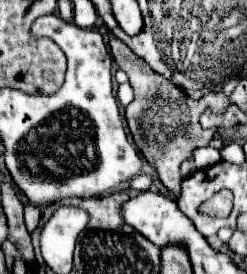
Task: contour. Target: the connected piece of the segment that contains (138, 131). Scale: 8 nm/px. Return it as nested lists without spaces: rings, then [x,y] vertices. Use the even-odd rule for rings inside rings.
[[[109,34],[109,46],[111,46],[111,54],[113,54],[117,66],[125,74],[129,74],[129,84],[135,92],[135,100],[125,108],[125,118],[127,118],[129,130],[133,134],[133,140],[139,146],[139,150],[143,152],[143,156],[147,158],[147,162],[151,166],[155,166],[161,182],[169,188],[173,198],[177,198],[179,190],[181,190],[181,180],[183,180],[183,176],[179,172],[181,162],[191,158],[197,148],[209,146],[209,142],[215,134],[215,130],[203,130],[199,126],[199,116],[207,104],[201,100],[193,100],[181,88],[177,88],[171,80],[167,80],[161,74],[157,74],[155,70],[151,70],[151,66],[143,58],[135,56],[117,36]],[[163,122],[165,124],[171,122],[171,130],[169,130],[171,134],[167,130],[163,130]],[[175,122],[191,122],[191,126],[175,128]]]

